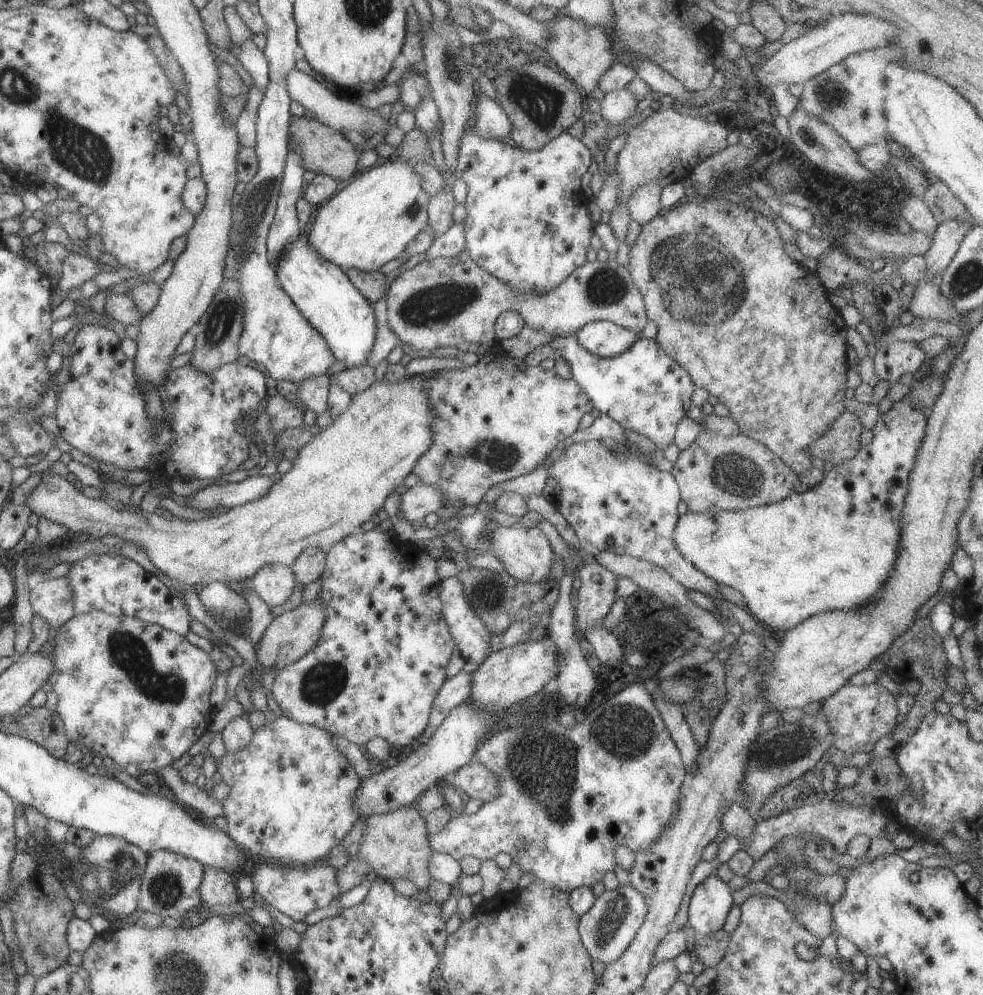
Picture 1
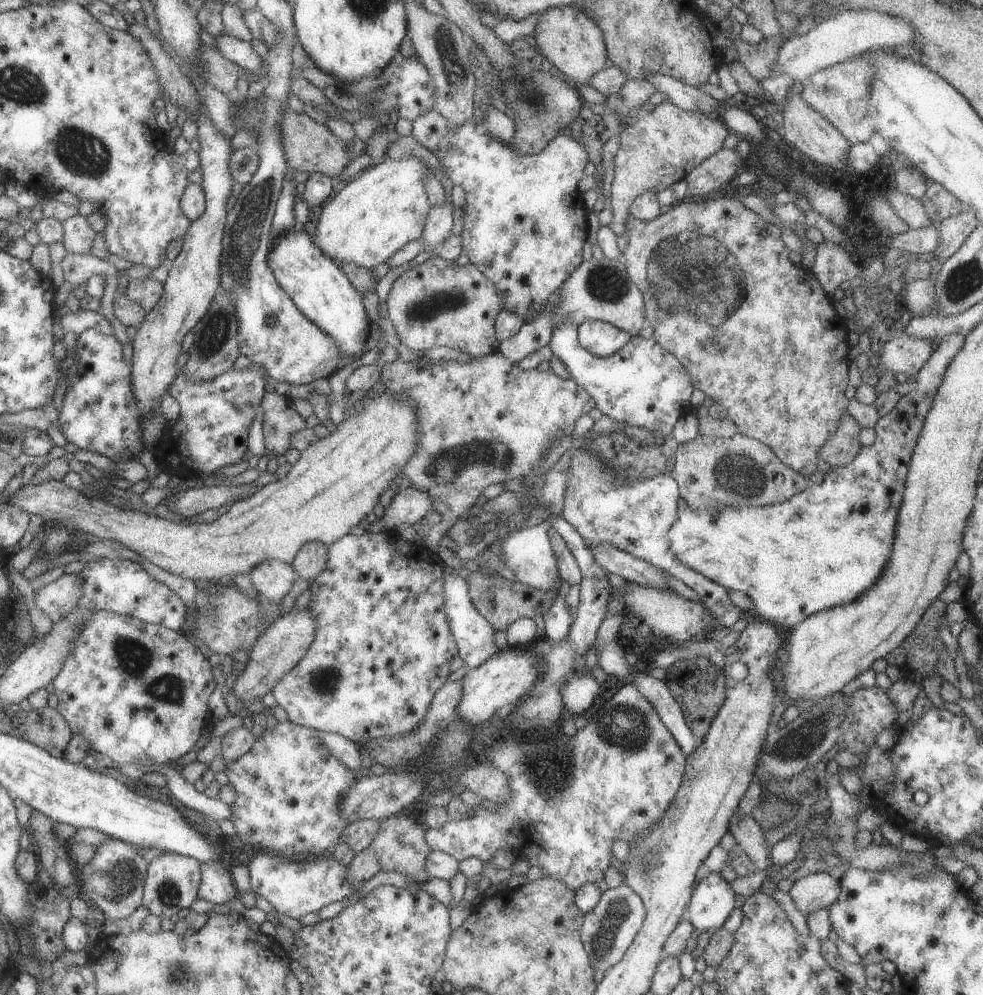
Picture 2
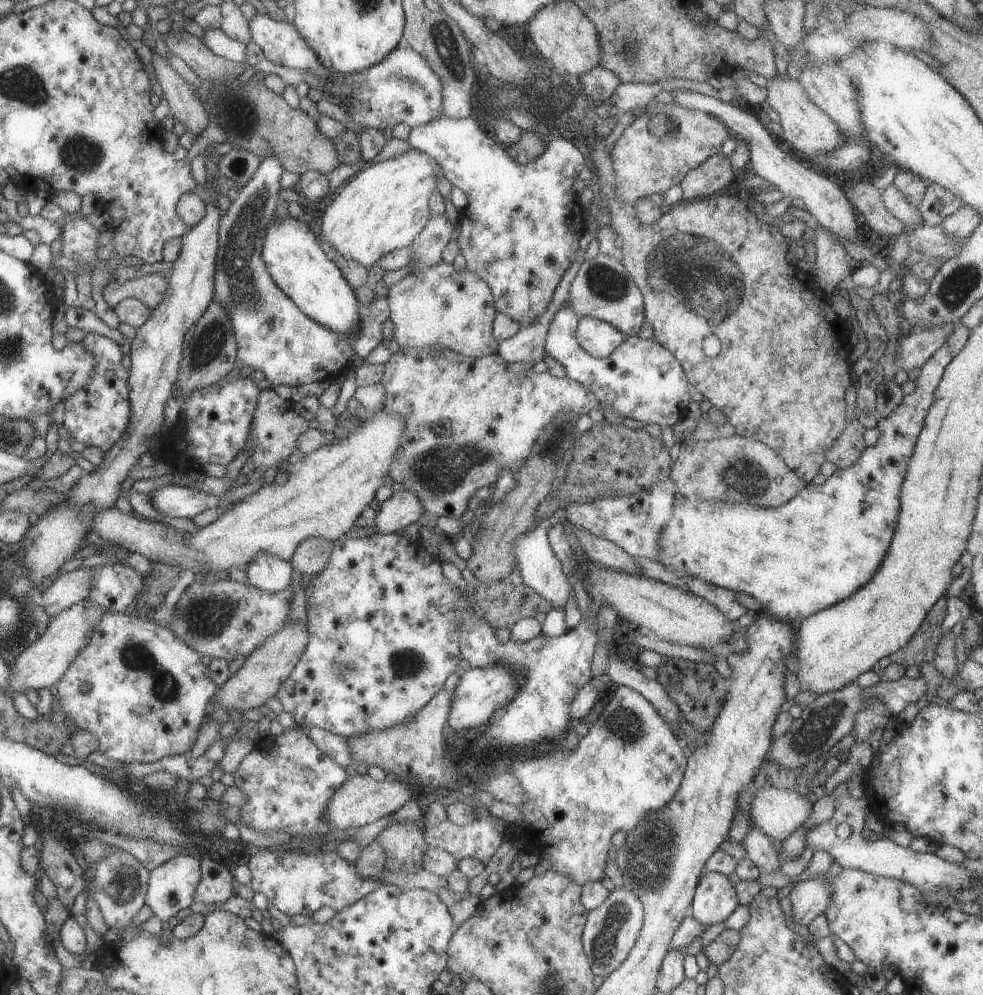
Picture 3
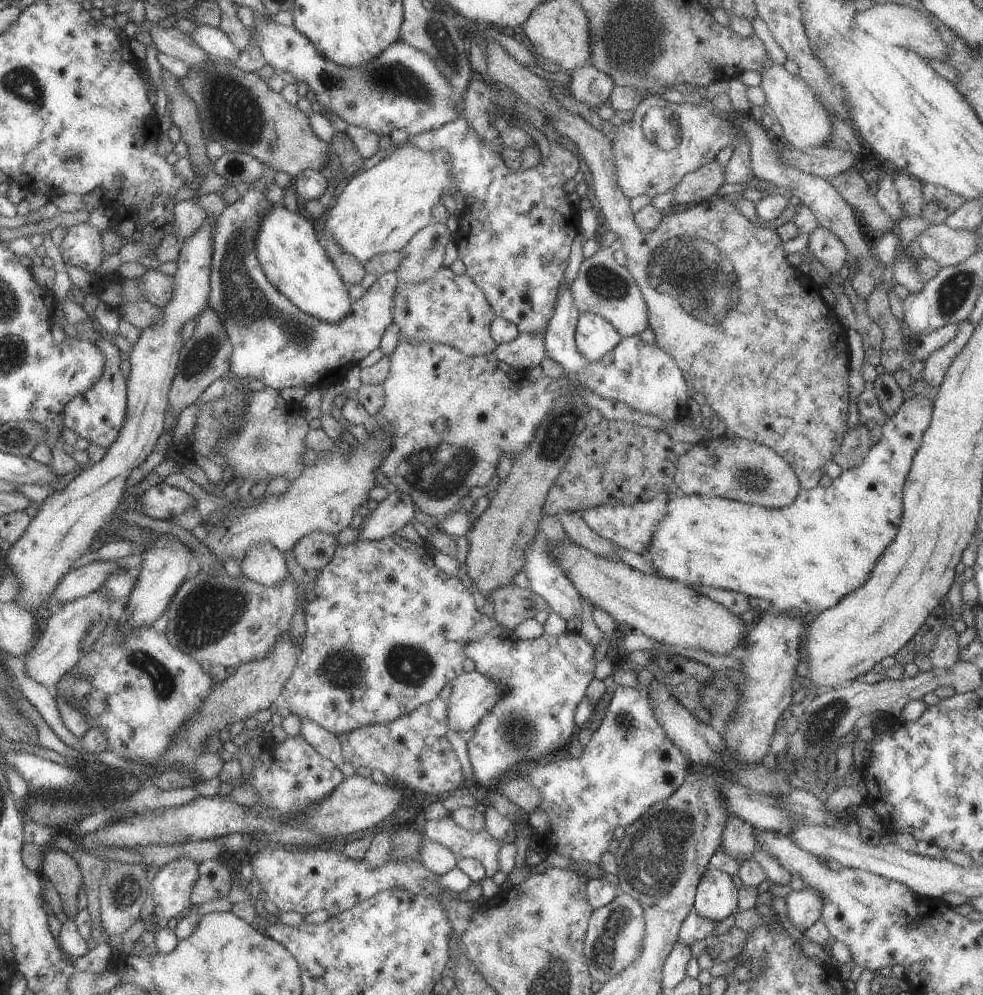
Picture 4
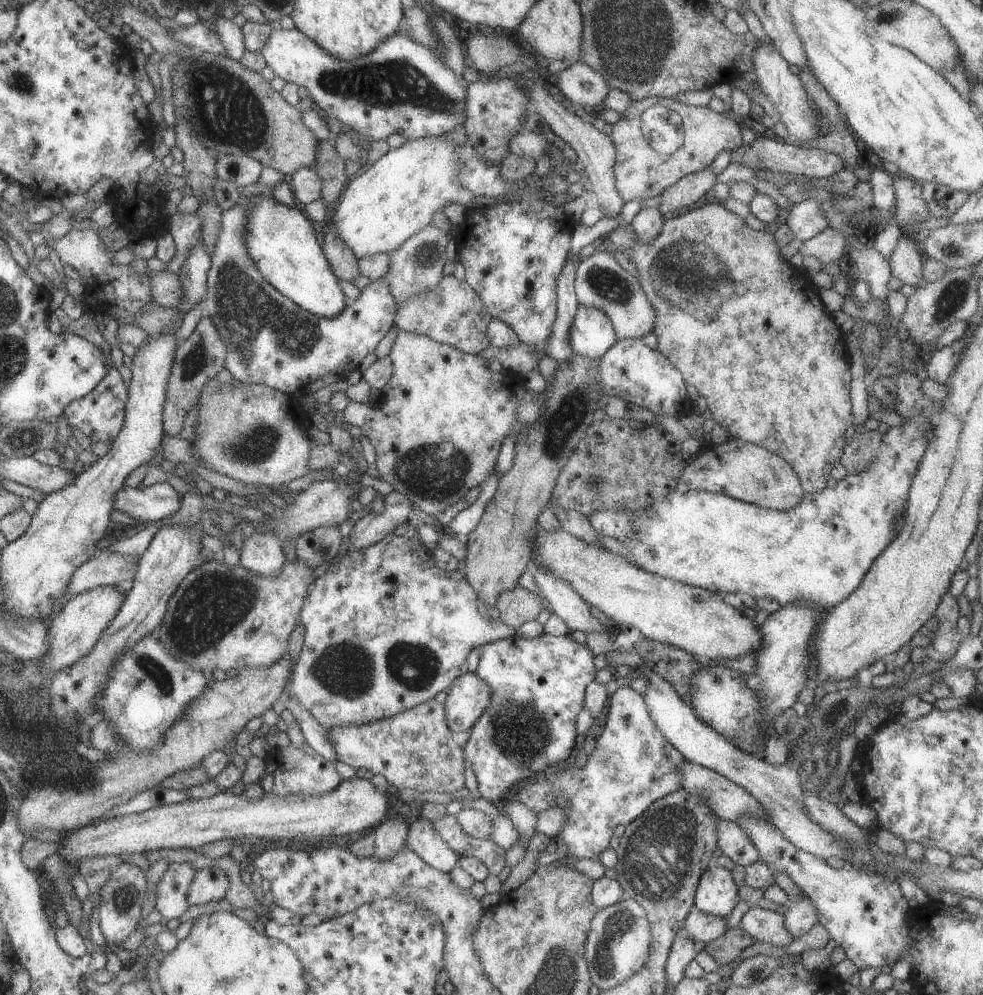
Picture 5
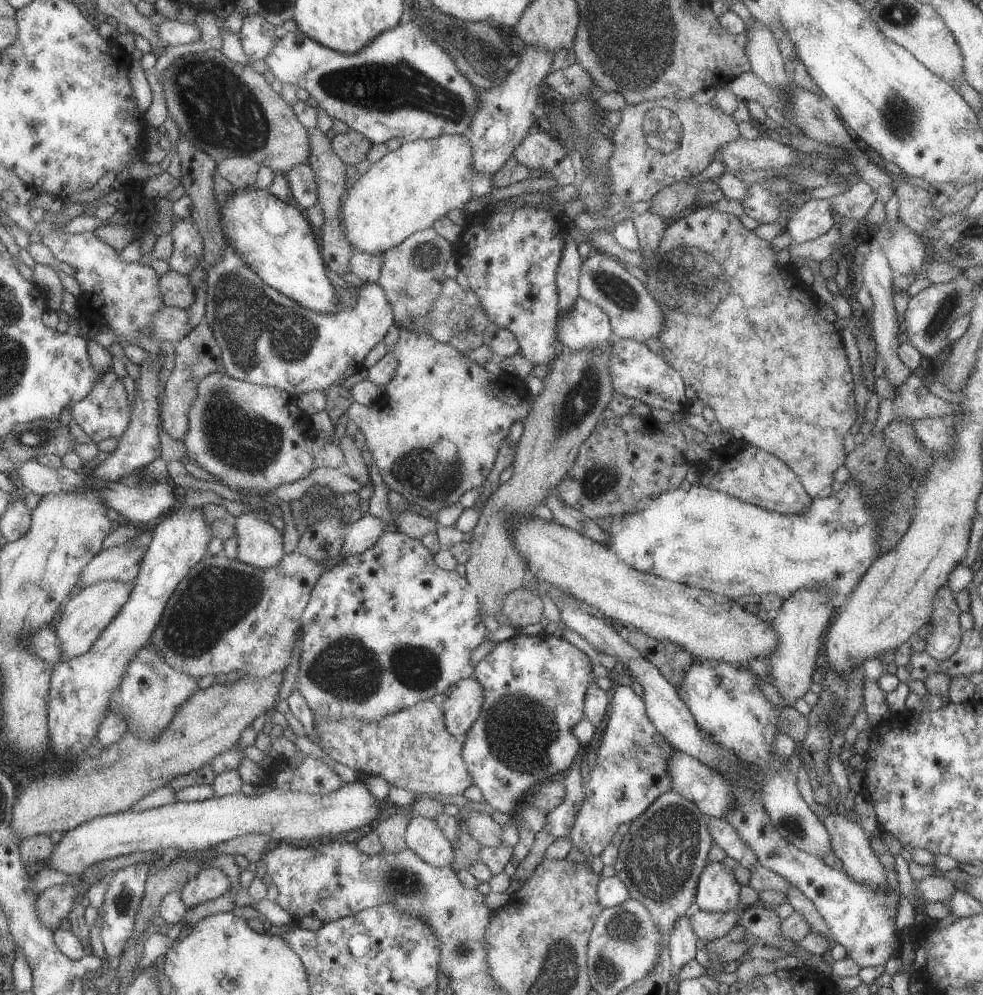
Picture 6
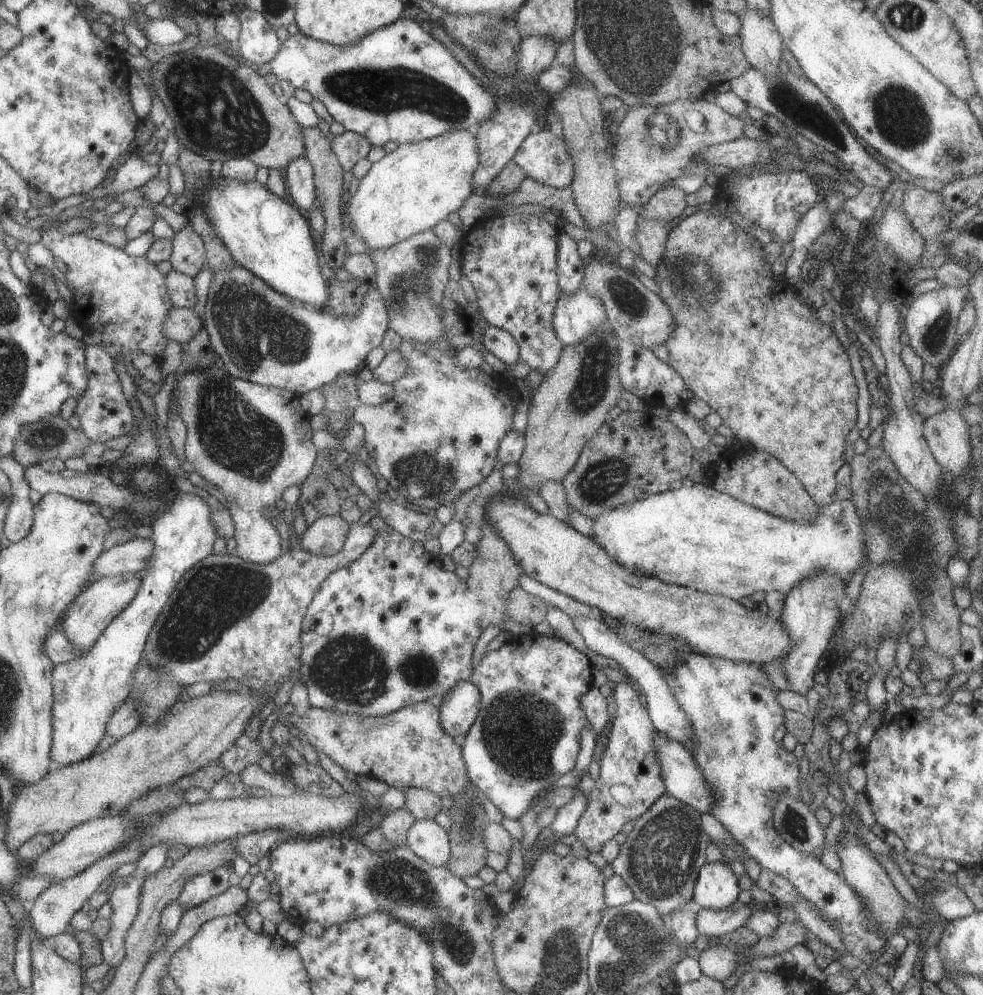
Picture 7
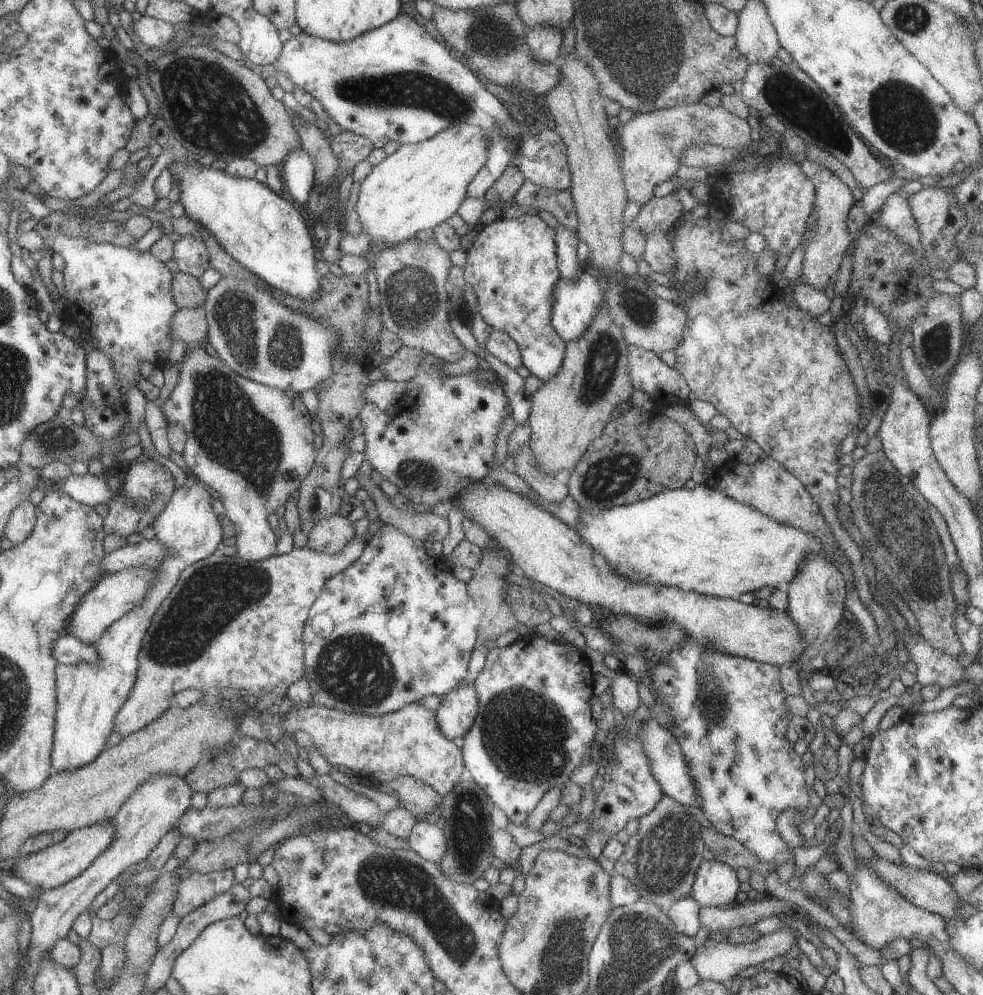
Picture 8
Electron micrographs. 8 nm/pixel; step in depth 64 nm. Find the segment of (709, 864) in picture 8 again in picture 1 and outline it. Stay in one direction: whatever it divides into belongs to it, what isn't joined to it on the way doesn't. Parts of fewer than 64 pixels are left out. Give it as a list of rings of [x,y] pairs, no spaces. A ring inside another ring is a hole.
[[[716,875],[705,878],[691,894],[687,923],[696,935],[715,935],[732,906],[731,890]]]

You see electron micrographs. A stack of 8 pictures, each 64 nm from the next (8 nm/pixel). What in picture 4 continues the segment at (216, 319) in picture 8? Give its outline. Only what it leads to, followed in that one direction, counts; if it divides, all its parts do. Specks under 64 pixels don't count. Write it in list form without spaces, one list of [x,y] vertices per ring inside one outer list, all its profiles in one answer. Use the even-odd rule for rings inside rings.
[[[265,164],[263,172],[257,180],[251,182],[242,196],[235,202],[227,205],[219,216],[216,216],[213,236],[213,254],[211,261],[211,280],[207,305],[215,314],[219,314],[223,328],[227,332],[227,338],[231,342],[231,358],[229,358],[229,371],[246,380],[253,379],[263,382],[264,386],[281,390],[281,388],[293,387],[329,387],[341,383],[345,373],[356,366],[358,362],[378,348],[381,335],[385,328],[392,322],[392,298],[397,287],[396,274],[391,271],[379,275],[378,278],[366,289],[361,298],[352,301],[352,313],[343,318],[339,324],[321,322],[309,314],[299,310],[288,298],[285,298],[273,284],[267,280],[267,276],[261,270],[261,264],[255,256],[255,234],[261,224],[263,212],[271,208],[272,204],[266,199],[265,190],[273,185],[275,170]]]

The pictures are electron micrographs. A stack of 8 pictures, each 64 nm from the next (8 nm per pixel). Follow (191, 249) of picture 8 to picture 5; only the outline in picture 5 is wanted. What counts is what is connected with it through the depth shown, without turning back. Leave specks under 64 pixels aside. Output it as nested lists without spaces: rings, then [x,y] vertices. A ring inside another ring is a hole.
[[[178,212],[169,218],[168,225],[176,251],[173,258],[166,262],[166,270],[179,274],[190,248],[193,248],[201,240],[201,225],[195,213],[179,215]]]

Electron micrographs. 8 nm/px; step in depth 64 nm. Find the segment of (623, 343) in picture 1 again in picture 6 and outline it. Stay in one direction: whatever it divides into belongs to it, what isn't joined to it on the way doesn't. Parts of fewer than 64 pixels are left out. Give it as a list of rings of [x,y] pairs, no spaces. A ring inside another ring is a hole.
[[[577,297],[566,313],[556,322],[559,346],[579,350],[586,346],[601,346],[614,336],[610,319],[595,303]]]

